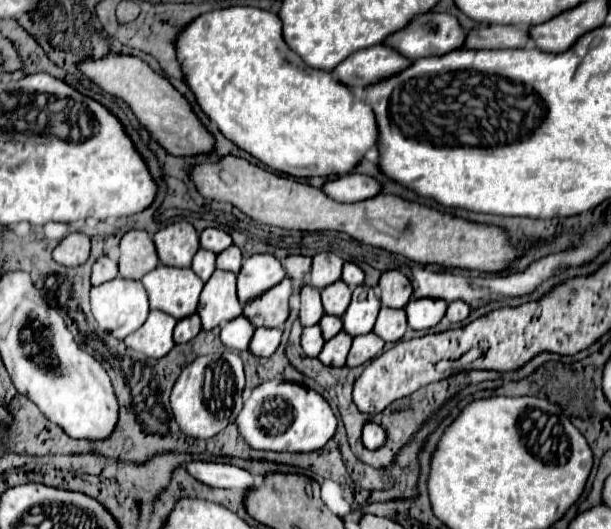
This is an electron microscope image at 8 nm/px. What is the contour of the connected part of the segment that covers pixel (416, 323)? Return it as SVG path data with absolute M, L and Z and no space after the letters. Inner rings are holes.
M431 297L411 299L409 305L405 307L407 323L411 329L417 329L417 331L431 329L433 325L439 323L445 309L447 309L447 301L443 299L431 299Z

